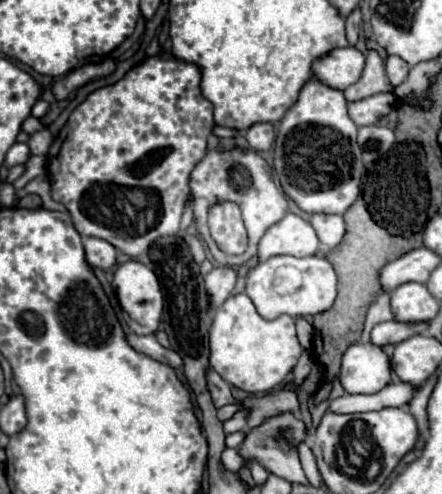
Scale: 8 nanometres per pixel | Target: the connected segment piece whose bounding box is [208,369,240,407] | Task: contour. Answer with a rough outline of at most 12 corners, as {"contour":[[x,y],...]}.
{"contour":[[212,369],[208,389],[216,407],[240,403],[230,387]]}

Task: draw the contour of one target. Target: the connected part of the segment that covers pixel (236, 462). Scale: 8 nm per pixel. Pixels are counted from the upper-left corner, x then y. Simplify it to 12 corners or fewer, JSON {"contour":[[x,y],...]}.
{"contour":[[226,448],[222,465],[228,471],[240,471],[244,459],[238,450]]}

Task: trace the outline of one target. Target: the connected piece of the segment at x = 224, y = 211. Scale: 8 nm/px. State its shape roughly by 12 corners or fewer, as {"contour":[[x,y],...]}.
{"contour":[[236,203],[210,209],[210,233],[224,253],[246,251]]}

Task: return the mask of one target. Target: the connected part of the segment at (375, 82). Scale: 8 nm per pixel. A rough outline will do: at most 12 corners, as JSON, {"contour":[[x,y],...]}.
{"contour":[[366,55],[362,77],[344,91],[346,101],[360,101],[390,91],[384,61]]}

